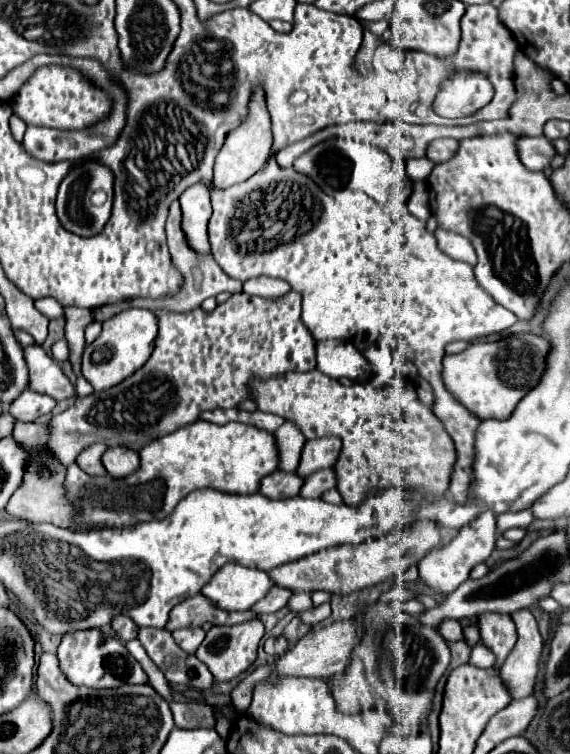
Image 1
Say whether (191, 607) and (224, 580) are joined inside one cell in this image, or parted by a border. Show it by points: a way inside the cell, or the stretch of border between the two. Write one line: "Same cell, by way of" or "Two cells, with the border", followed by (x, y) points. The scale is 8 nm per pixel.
Two cells, with the border (200, 593), (202, 593), (202, 596), (208, 598), (208, 600), (210, 600), (210, 602), (220, 610), (233, 612), (248, 611), (250, 609)

